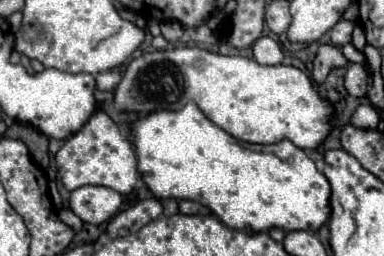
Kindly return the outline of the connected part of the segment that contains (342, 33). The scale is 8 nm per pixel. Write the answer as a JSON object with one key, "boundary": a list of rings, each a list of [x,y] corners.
{"boundary":[[[337,21],[337,25],[329,31],[329,37],[331,37],[331,43],[335,47],[343,47],[345,43],[351,43],[351,33],[355,29],[355,21]]]}

